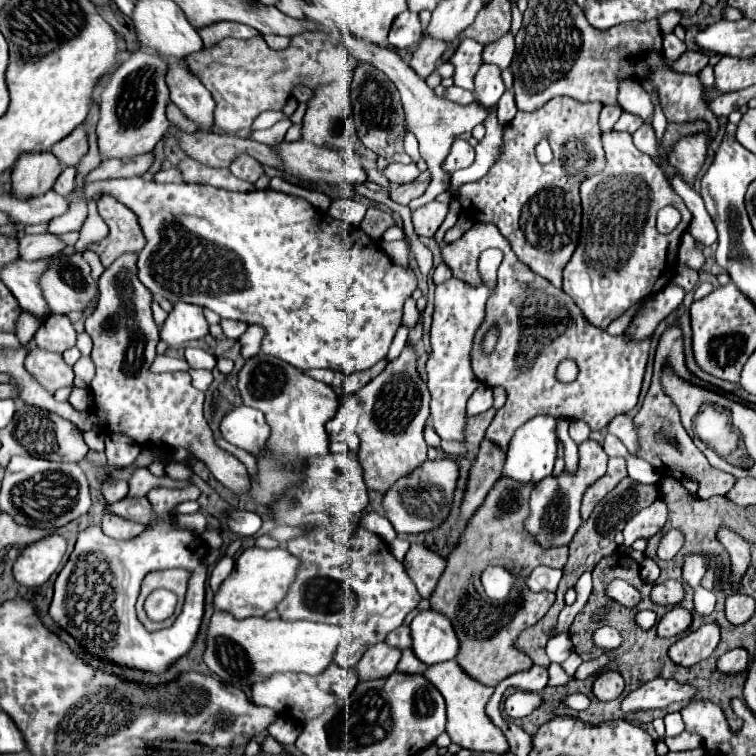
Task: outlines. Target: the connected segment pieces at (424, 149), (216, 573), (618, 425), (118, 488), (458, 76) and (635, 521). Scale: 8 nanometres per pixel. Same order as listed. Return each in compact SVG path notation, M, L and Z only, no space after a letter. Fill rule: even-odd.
M350 37L350 39L344 39L344 45L348 49L348 53L352 57L356 57L358 61L368 61L372 65L376 65L380 71L384 71L388 75L388 79L392 79L392 83L396 83L400 95L402 95L402 105L404 105L404 111L406 111L406 123L408 123L408 129L416 135L418 143L420 143L420 155L422 159L426 161L428 165L428 171L430 171L430 185L428 189L424 191L424 195L420 195L418 199L410 201L408 207L410 211L418 209L418 205L426 205L430 201L434 201L434 197L442 191L450 191L450 173L444 171L444 161L450 153L450 147L452 143L458 139L460 133L466 133L466 131L472 131L478 123L484 123L484 119L492 113L488 107L482 107L478 103L470 103L470 105L456 105L444 97L436 97L432 93L432 89L426 85L424 79L420 79L420 75L416 75L416 71L406 65L400 55L394 51L394 49L386 49L386 47L378 47L370 41L364 41L364 39L356 39L356 37Z
M222 557L222 559L216 563L216 567L212 567L212 573L210 573L208 583L210 583L210 587L212 587L214 593L220 589L222 581L232 573L232 569L234 569L234 559L232 559L232 557Z
M620 415L620 417L612 419L610 425L608 425L608 433L616 435L628 447L628 453L634 455L634 457L638 457L640 437L638 437L636 425L634 425L634 419L630 415Z
M104 469L104 487L102 487L102 495L106 499L108 505L116 503L116 501L122 501L128 493L128 483L126 481L110 481L108 479L108 471Z
M464 39L456 53L452 55L450 63L454 63L456 73L454 73L454 85L462 89L474 89L474 75L476 71L484 65L482 61L482 45L476 43L474 39Z
M651 504L628 520L622 533L624 545L630 547L638 537L652 537L662 531L668 519L666 504Z

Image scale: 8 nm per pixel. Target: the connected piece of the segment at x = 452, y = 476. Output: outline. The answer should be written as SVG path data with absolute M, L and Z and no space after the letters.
M440 457L436 461L422 463L416 475L408 475L408 479L400 479L400 483L394 483L388 495L384 495L382 505L396 533L426 533L440 527L448 519L452 509L458 471L460 467L456 461L452 461L450 457Z

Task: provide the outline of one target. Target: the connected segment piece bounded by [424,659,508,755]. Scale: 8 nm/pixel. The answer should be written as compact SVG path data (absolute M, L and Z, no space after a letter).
M454 659L428 667L424 671L424 677L428 677L430 683L434 683L442 693L442 697L446 699L446 709L448 709L446 733L450 735L452 743L458 743L472 751L494 751L498 755L508 749L508 741L504 739L504 733L486 715L486 703L490 701L494 687L486 687L480 681L466 675Z

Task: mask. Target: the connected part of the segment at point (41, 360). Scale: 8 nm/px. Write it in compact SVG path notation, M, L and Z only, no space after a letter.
M36 347L28 353L24 367L50 393L56 393L62 387L72 387L74 385L72 383L74 381L74 371L72 371L72 367L68 367L64 363L60 353L52 353L52 351Z

